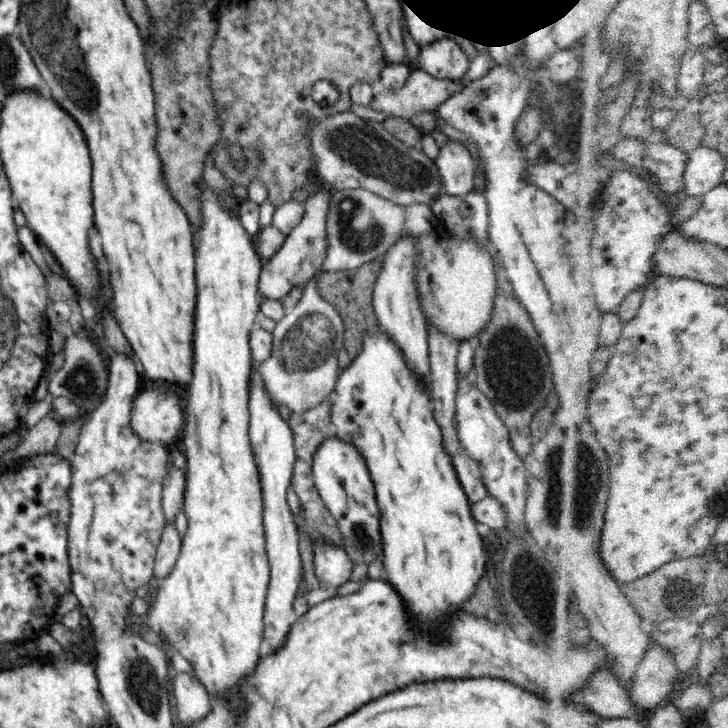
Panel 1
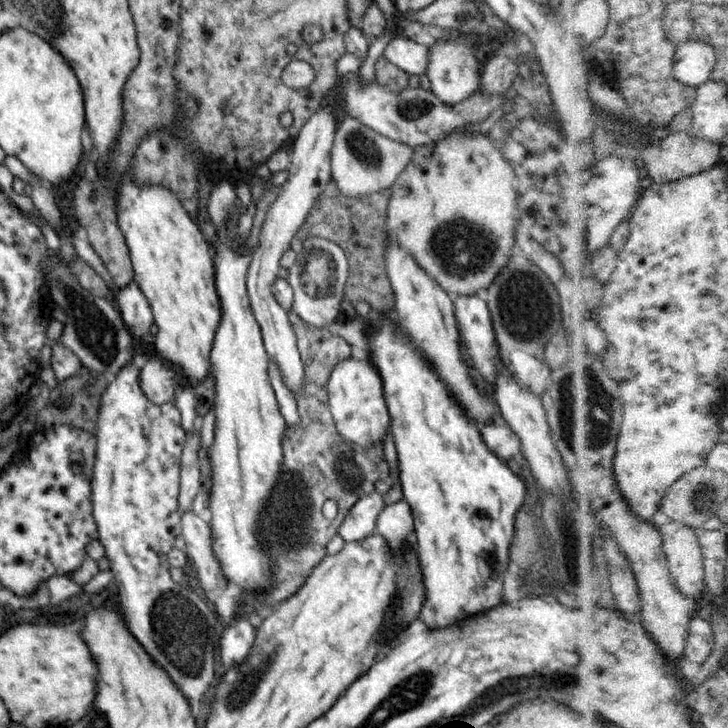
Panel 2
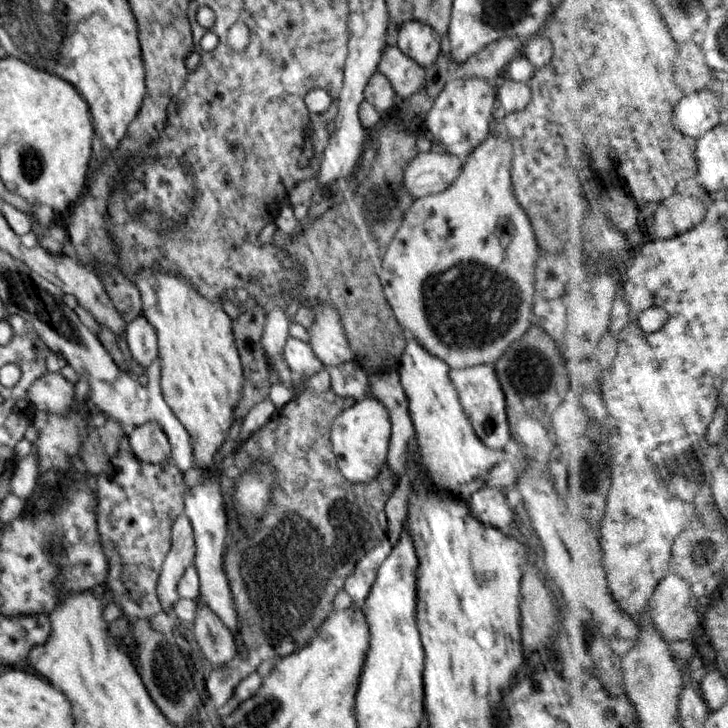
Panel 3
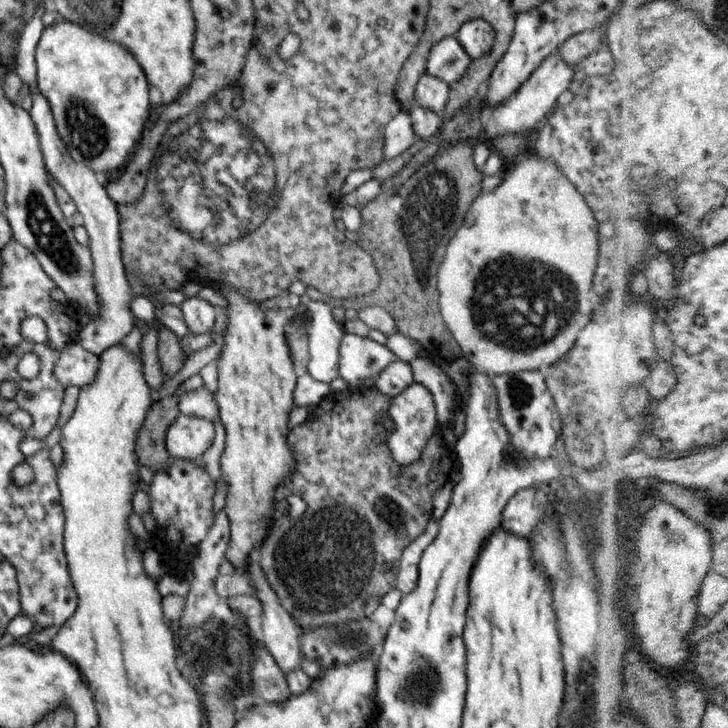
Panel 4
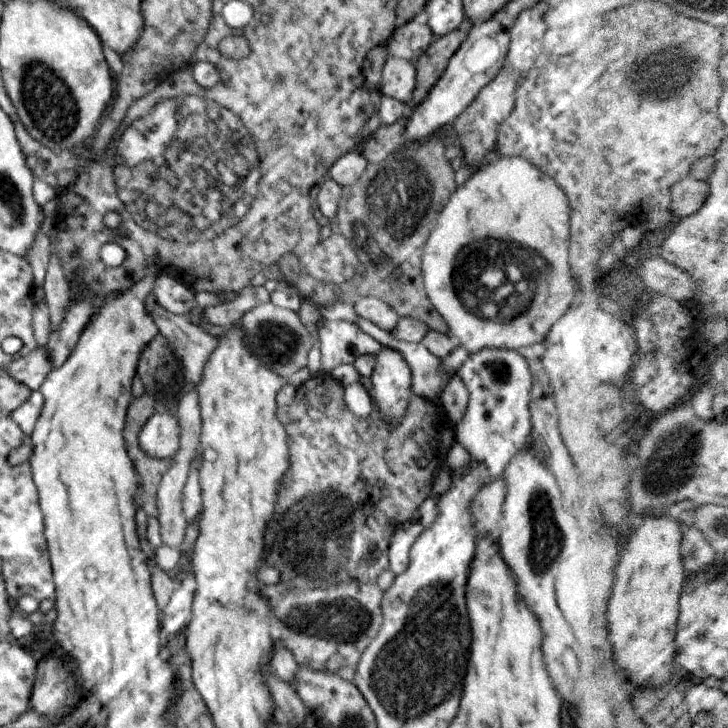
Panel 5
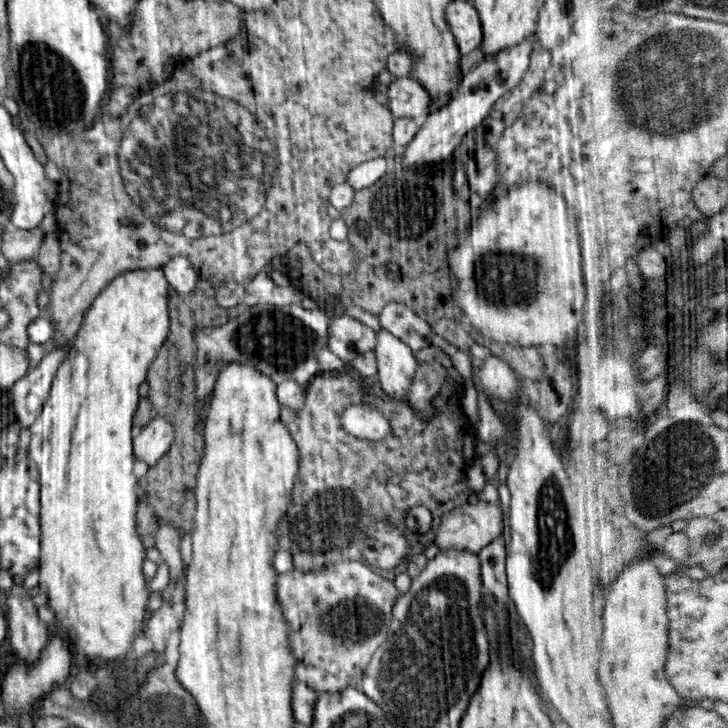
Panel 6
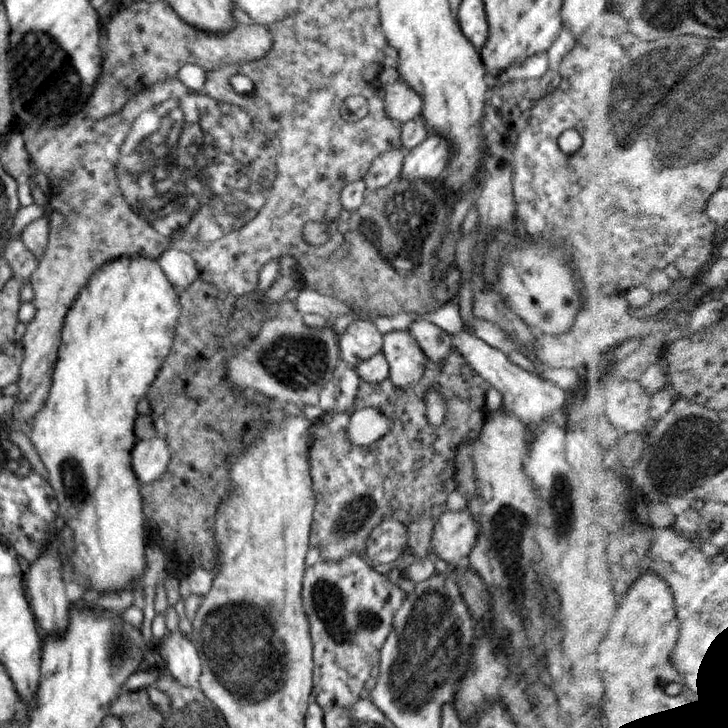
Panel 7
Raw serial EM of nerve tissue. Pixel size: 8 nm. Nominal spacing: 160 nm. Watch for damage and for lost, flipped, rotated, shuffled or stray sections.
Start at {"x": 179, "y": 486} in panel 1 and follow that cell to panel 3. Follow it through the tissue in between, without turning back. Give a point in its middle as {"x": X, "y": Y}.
{"x": 182, "y": 555}

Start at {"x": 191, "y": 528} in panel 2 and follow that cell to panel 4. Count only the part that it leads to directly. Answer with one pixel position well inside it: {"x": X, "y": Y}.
{"x": 268, "y": 681}

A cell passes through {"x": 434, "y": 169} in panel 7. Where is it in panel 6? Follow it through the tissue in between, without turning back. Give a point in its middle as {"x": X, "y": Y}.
{"x": 439, "y": 138}

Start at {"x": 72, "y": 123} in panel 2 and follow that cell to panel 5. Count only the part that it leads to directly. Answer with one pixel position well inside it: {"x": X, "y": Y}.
{"x": 53, "y": 65}

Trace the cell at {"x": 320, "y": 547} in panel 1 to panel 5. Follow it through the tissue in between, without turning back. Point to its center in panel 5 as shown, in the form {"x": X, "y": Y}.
{"x": 405, "y": 537}

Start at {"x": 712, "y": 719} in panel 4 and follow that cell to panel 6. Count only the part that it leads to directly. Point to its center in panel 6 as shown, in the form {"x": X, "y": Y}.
{"x": 707, "y": 727}

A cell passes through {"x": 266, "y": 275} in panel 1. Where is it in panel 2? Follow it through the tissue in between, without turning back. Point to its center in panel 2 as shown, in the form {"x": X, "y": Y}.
{"x": 310, "y": 171}

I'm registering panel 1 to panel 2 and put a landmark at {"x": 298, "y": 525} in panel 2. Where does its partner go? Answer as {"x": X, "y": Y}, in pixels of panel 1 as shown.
{"x": 277, "y": 585}

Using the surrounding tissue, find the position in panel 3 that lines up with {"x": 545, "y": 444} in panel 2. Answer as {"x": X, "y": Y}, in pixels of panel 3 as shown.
{"x": 538, "y": 501}

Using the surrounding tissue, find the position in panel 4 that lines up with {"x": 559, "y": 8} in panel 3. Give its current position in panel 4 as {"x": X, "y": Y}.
{"x": 617, "y": 10}

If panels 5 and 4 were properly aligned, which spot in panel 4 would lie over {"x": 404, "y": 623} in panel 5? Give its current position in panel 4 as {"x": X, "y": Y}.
{"x": 422, "y": 645}

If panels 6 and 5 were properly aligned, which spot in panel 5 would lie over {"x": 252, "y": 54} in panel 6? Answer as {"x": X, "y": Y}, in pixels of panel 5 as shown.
{"x": 248, "y": 53}

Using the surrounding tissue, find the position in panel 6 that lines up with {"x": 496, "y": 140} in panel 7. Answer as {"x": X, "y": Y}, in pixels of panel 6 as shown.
{"x": 492, "y": 144}

